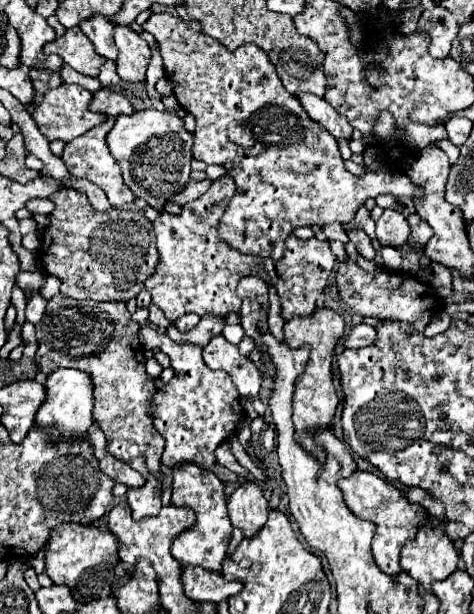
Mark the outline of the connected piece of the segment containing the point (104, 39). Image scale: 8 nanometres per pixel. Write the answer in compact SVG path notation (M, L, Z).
M92 17L80 23L82 33L92 41L94 49L98 55L102 55L104 59L116 61L116 45L114 45L114 27L108 23L108 19L104 17Z

